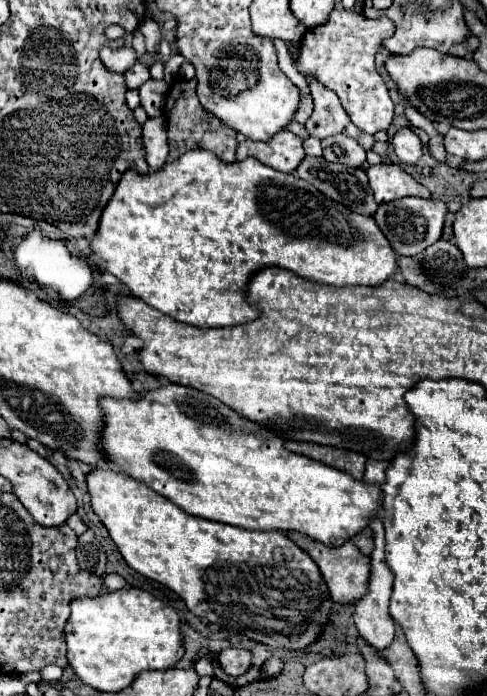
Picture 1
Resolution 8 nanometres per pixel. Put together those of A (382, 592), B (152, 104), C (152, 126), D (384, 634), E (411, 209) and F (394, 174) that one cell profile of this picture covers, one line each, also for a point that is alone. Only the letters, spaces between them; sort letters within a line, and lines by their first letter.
A D
B
C
E
F

